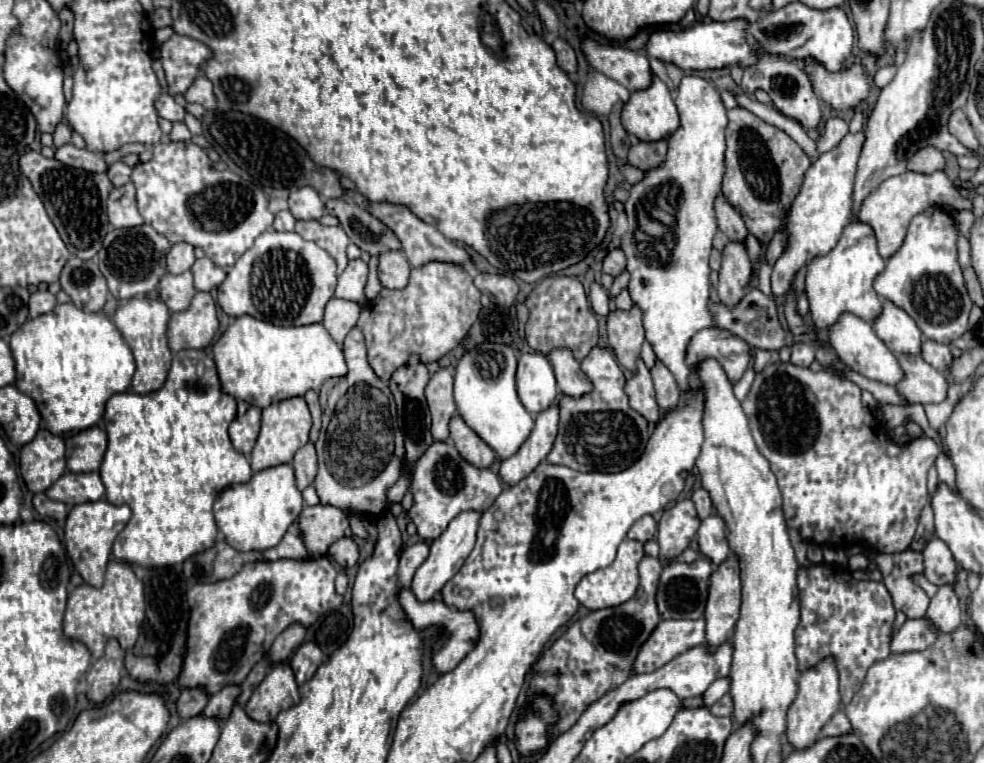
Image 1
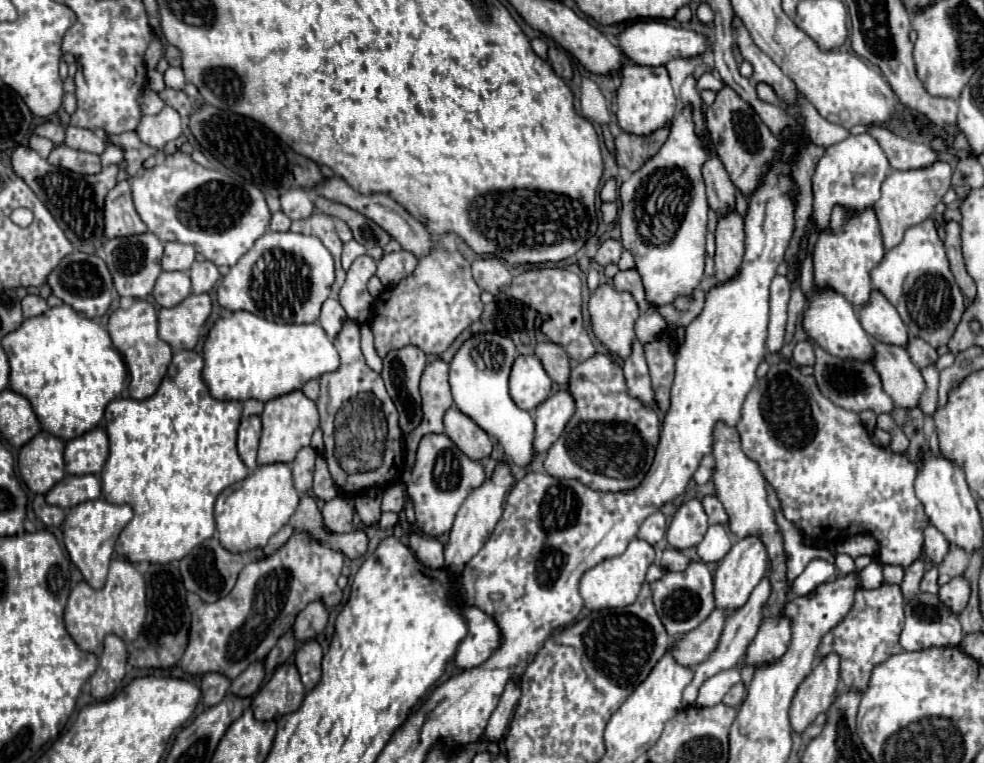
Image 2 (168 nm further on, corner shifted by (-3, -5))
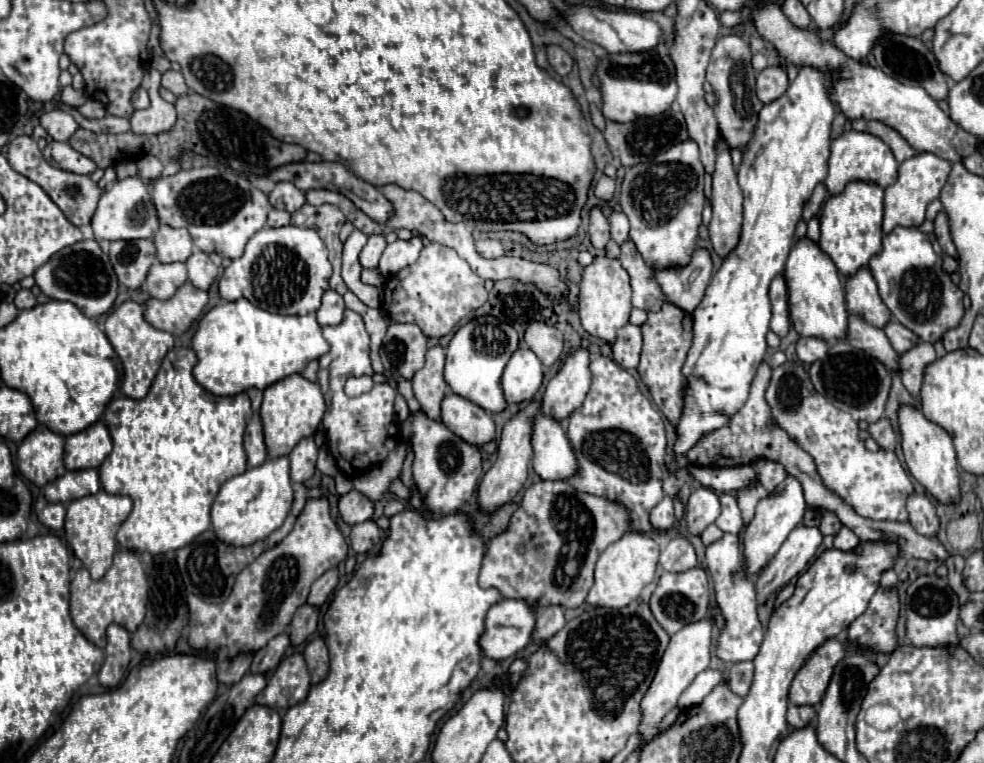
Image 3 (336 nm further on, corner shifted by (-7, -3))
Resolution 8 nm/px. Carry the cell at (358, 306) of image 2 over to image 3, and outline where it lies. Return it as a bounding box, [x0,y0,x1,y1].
[359,235,387,269]

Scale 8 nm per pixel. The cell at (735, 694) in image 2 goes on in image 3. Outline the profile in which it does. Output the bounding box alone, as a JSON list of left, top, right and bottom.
[729,661,753,697]

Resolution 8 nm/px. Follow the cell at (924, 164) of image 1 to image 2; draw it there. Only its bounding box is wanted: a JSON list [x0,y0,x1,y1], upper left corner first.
[869,127,937,171]

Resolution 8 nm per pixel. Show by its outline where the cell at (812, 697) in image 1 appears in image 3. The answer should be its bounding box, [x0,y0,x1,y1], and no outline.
[789,639,845,705]

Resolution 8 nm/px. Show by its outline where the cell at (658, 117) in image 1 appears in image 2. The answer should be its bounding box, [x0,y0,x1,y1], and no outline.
[617,63,675,135]

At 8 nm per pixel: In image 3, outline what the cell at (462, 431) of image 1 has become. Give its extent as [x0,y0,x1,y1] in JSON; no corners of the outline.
[441,393,495,445]

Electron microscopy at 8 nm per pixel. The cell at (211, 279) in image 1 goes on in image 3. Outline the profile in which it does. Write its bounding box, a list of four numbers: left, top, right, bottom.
[185,251,219,291]

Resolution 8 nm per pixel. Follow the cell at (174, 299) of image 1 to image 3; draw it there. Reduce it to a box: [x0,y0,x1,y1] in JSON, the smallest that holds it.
[145,263,187,299]

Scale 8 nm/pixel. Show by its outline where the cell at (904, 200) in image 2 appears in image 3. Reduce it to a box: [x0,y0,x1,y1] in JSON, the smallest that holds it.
[883,153,951,233]

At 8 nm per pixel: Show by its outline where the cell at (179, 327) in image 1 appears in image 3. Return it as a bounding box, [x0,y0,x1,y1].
[143,283,207,335]

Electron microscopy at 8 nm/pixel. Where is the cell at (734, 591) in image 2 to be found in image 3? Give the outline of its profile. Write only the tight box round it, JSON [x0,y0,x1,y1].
[745,475,807,573]

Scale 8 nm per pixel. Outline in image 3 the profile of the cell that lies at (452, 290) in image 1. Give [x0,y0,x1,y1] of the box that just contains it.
[383,243,487,337]

